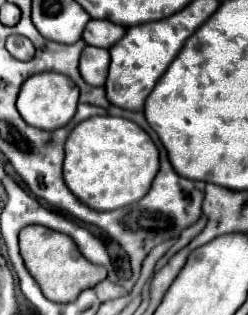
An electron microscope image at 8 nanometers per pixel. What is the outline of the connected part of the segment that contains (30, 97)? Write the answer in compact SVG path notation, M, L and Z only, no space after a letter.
M40 72L30 76L18 94L18 112L30 124L42 130L56 130L66 126L76 114L78 106L78 86L64 74L58 72Z

